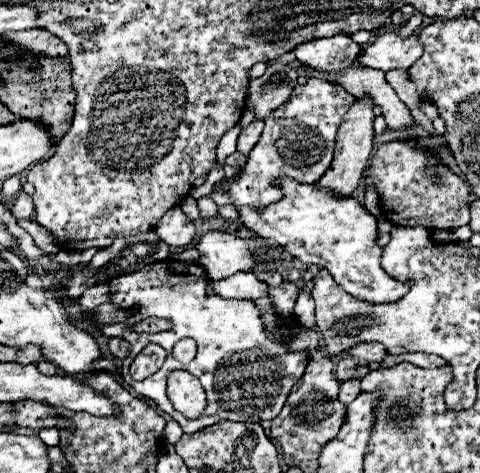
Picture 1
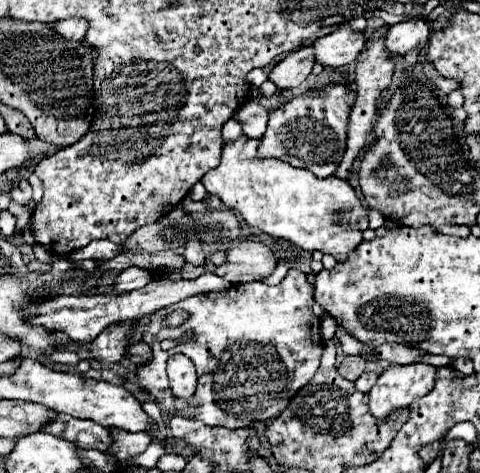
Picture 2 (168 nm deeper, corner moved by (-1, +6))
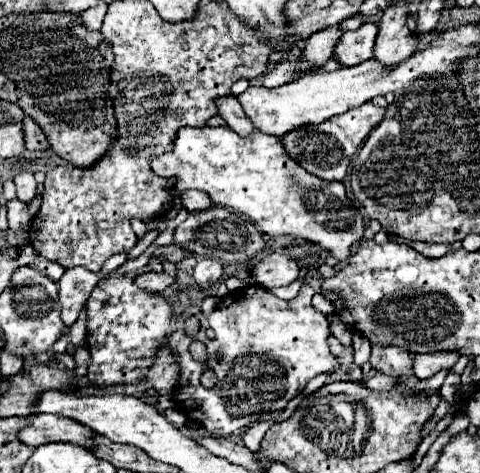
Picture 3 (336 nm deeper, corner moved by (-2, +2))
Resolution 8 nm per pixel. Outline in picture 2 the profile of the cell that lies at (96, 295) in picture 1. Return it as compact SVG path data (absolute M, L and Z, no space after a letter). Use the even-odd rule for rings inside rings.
M127 268L127 270L123 270L117 278L115 278L115 282L113 282L113 286L111 286L111 290L115 290L115 292L129 292L129 290L135 290L135 288L143 288L145 284L149 284L151 282L151 274L147 272L147 270L143 270L143 268Z

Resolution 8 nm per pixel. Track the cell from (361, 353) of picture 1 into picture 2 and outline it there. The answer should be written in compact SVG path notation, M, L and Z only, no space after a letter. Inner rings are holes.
M381 344L375 348L375 356L381 360L387 360L391 364L413 364L417 362L425 352L405 346L405 344Z

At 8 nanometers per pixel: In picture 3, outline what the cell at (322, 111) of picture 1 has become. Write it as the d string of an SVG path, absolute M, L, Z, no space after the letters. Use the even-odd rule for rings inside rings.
M366 102L358 108L348 110L346 114L332 116L330 120L316 124L316 126L302 126L298 130L292 130L284 136L284 148L286 152L300 162L302 168L306 168L310 174L322 178L322 180L342 180L346 176L348 164L360 144L368 138L370 130L374 130L386 114L386 108L376 106L372 102Z

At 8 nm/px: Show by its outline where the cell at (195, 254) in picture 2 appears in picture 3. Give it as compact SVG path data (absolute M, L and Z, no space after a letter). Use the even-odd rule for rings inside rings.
M202 258L194 268L194 280L200 288L214 286L224 274L224 266L220 260L214 258Z

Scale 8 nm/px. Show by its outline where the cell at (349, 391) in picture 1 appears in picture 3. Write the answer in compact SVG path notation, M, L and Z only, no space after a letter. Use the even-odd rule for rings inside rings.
M378 372L376 376L372 376L368 382L366 382L366 386L370 388L370 390L390 390L392 386L396 386L396 382L398 382L398 378L394 378L394 376L386 376L386 374L382 374L382 372Z

